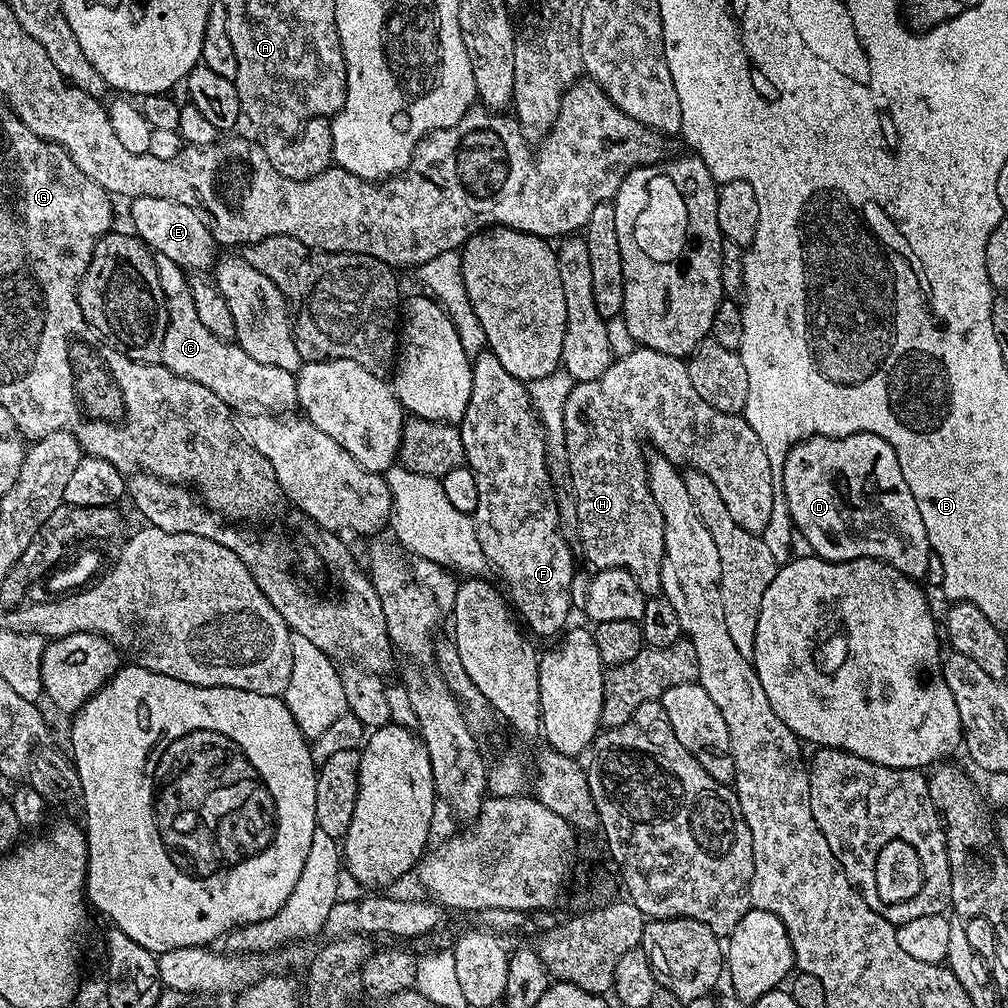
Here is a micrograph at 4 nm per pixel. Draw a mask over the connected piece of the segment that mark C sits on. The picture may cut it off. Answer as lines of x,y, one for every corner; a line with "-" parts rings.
162,255
155,257
158,278
162,282
164,304
168,308
168,325
162,338
159,363
167,366
174,374
202,382
206,390
214,390
230,406
257,404
257,409
268,414
288,414
297,407
296,377
278,366
266,366
266,362
254,362
239,344
220,340
198,319
194,310
194,298
188,285
189,279
179,264
170,262

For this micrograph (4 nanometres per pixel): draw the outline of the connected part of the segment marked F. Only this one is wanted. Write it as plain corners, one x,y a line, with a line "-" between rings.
490,351
479,352
472,360
472,393
466,414
462,414
458,427
466,466
473,472
475,485
478,486
474,521
482,554
512,587
507,589
507,599
526,628
528,623
527,631
555,637
569,623
568,611
572,608
572,548
560,529
562,517
556,488
552,485
554,476
550,471
548,437
528,397
525,381
508,373

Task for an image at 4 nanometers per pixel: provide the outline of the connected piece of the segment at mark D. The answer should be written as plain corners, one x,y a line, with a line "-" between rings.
869,432
849,436
810,436
807,440
798,441
789,450
778,480
793,529
804,535
805,542
812,547
809,549
820,559
881,560
894,566
894,570
903,576
923,581
928,572
932,547
926,538
926,525
922,522
918,502
914,502
910,486
906,486
902,466
898,466
898,454
894,454
894,446
890,446
886,438
878,438
878,434

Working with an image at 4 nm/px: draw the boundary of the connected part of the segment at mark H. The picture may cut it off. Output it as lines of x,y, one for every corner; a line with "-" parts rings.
638,346
630,354
615,357
612,365
598,378
573,383
564,407
564,449
568,455
566,476
572,479
573,494
571,493
571,495
574,497
576,506
574,527
580,531
580,548
584,551
585,558
593,564
593,569
625,568
635,576
637,582
645,589
659,589
660,563
664,557
664,519
648,489
646,460
642,452
640,456
640,435
652,436
651,447
655,451
662,453
673,464
696,468
702,474
706,474
706,478
710,478
710,482
714,482
714,486
718,486
718,494
722,494
722,502
726,502
726,510
730,510
730,518
734,518
734,522
738,522
738,526
742,526
742,530
757,534
763,533
766,522
770,522
772,503
778,499
778,488
774,483
774,469
770,466
770,460
766,458
766,450
762,450
762,442
758,442
758,434
754,434
754,430
750,430
750,426
744,420
743,415
714,410
714,406
710,406
710,402
702,402
702,397
698,395
698,390
694,390
694,386
690,386
688,369
681,357
662,354
658,350
650,350
649,348

